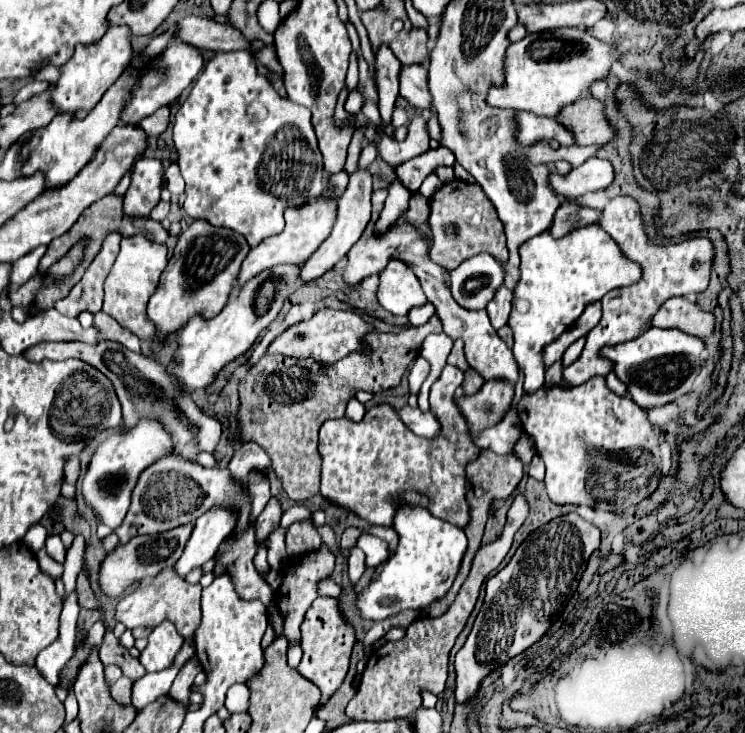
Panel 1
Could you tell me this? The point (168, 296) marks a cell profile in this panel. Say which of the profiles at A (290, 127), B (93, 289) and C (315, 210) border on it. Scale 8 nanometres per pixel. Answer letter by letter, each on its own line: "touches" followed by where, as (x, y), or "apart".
A: touches (227, 228)
B: apart
C: touches (239, 271)

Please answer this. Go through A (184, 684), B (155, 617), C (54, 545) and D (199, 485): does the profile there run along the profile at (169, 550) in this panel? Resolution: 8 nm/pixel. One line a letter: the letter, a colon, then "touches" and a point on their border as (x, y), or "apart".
A: apart
B: touches (157, 573)
C: apart
D: touches (156, 533)

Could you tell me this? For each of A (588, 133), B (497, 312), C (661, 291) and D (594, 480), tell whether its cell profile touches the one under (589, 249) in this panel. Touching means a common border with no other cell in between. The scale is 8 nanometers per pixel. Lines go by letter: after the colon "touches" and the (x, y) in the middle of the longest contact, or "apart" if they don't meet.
A: apart
B: touches (511, 306)
C: touches (624, 257)
D: touches (534, 390)

